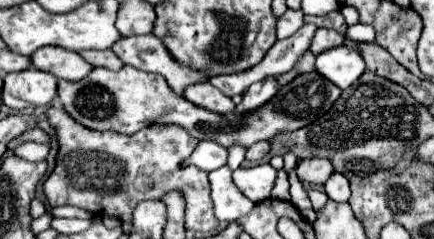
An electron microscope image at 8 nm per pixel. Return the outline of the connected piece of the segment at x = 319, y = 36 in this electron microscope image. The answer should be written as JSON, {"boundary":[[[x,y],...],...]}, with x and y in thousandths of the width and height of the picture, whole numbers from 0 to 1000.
{"boundary":[[[730,121],[726,155],[721,155],[721,172],[717,172],[712,213],[717,213],[721,230],[735,230],[740,213],[749,213],[749,205],[758,205],[758,197],[781,197],[781,188],[790,188],[790,172],[795,172],[795,155],[781,146],[776,130],[767,130],[767,121]]]}

